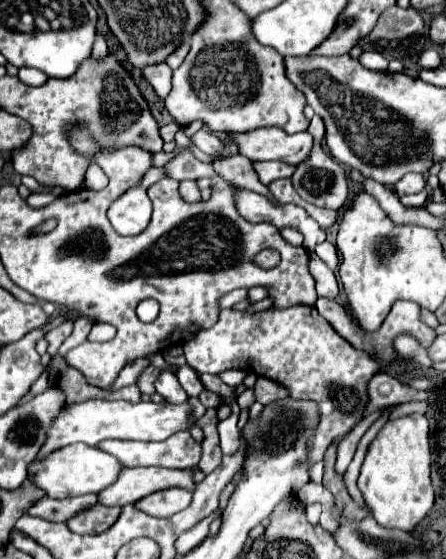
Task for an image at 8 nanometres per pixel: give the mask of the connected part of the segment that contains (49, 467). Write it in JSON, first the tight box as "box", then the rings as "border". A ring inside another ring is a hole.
{"box":[27,444,123,498],"border":[[[71,444],[67,448],[59,448],[41,460],[33,460],[27,468],[33,484],[51,498],[71,498],[101,492],[117,480],[117,474],[121,470],[123,466],[115,460],[115,456],[109,456],[107,452],[101,452],[99,448],[91,448],[85,444]]]}

